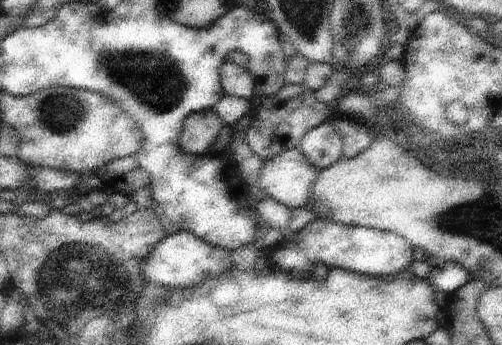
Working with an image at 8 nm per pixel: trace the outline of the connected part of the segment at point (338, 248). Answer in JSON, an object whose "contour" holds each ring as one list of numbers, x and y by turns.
{"contour":[[330,217,316,218,296,233,291,233,291,236,292,239,284,236,275,245,260,244,260,252,263,254,255,261,259,273,263,269,271,269,284,271,299,279,307,279,312,275,315,265,322,263,327,269,345,269,351,273,377,277,400,274,413,261,415,245,409,243,405,237,377,228,337,223]]}

